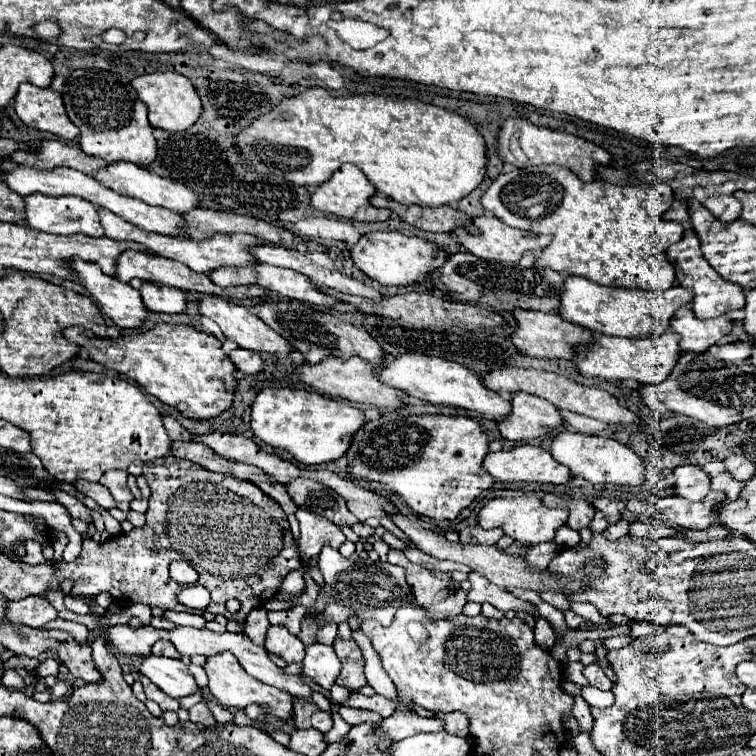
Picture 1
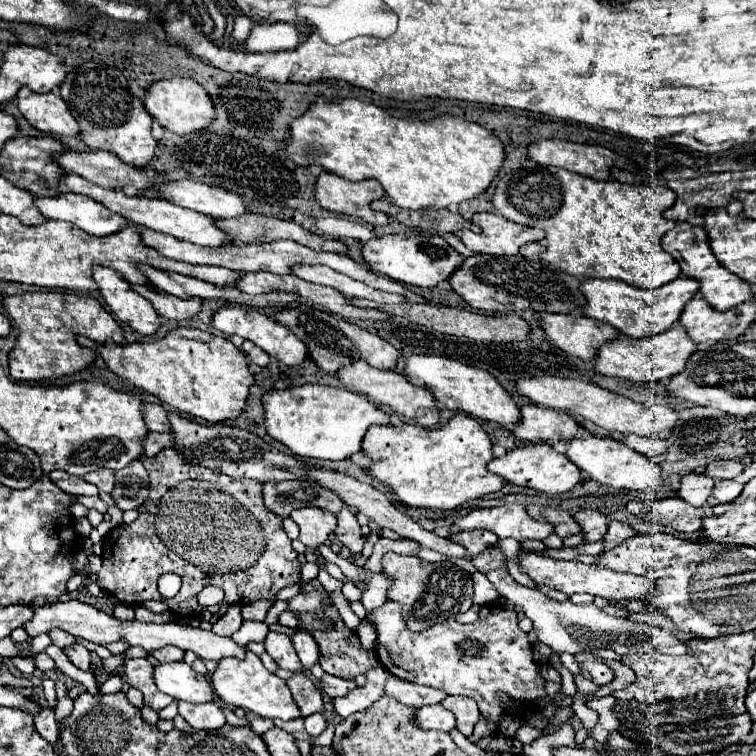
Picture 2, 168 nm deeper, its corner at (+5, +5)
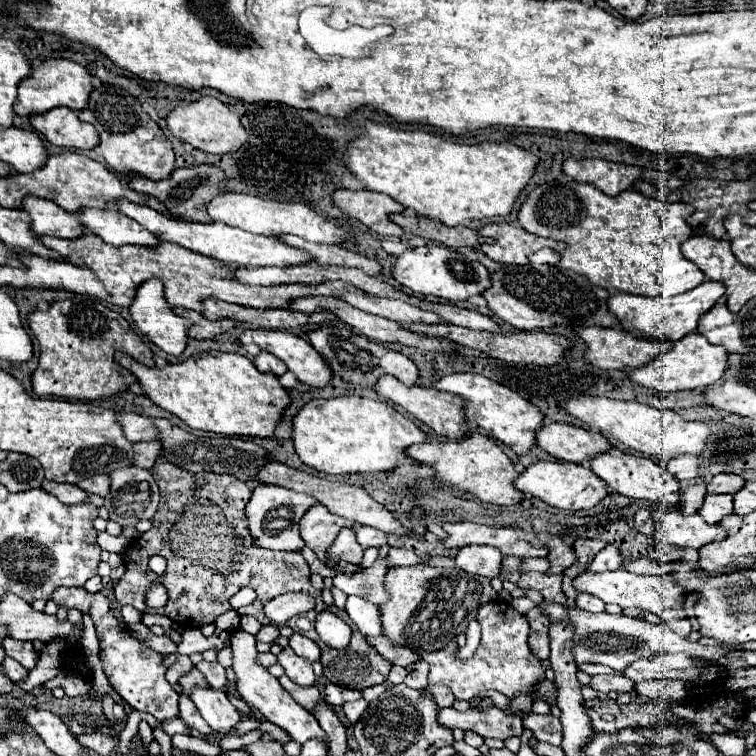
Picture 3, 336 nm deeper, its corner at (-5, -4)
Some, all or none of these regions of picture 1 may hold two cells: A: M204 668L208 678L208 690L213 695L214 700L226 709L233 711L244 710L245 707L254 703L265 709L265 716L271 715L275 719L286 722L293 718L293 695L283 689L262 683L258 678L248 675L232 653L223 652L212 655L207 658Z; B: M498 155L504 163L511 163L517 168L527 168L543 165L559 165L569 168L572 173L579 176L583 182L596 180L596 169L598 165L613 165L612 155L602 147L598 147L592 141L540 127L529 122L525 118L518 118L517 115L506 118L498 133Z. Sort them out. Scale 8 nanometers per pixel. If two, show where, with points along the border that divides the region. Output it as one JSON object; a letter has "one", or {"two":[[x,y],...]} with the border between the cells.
{"A":"one","B":"one"}

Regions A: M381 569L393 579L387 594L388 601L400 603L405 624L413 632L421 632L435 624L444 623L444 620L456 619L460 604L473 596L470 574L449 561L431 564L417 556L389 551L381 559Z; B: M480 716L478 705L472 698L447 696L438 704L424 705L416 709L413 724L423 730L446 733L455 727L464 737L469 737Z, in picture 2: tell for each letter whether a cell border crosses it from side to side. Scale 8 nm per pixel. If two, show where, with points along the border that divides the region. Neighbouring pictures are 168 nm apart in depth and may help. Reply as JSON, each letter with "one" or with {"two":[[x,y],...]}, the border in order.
{"A":"one","B":{"two":[[438,703],[453,715],[455,726]]}}

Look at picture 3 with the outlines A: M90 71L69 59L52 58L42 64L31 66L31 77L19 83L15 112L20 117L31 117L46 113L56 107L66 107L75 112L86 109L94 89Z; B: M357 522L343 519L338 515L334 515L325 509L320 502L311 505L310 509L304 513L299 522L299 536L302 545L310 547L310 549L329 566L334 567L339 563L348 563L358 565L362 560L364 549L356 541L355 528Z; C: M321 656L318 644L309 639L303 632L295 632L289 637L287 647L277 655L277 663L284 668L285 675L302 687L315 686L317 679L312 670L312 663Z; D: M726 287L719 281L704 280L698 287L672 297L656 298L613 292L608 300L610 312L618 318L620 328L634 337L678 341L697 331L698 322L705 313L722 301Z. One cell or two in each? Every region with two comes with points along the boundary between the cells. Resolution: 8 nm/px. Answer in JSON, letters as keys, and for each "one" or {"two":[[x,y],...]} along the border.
{"A":"one","B":{"two":[[354,529],[343,527],[325,551],[325,556],[336,564]]},"C":{"two":[[288,646],[299,656],[312,662]]},"D":"one"}

